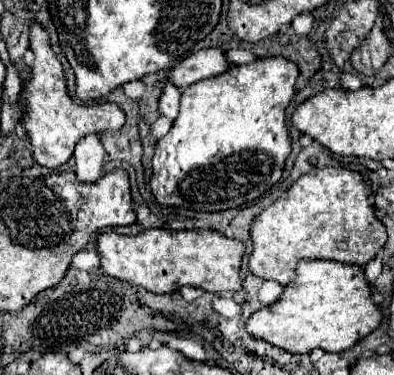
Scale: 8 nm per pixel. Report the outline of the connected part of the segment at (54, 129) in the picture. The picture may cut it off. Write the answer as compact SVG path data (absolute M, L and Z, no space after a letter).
M31 21L29 25L29 45L35 55L31 65L31 77L23 83L19 93L19 109L21 109L21 127L27 131L29 141L33 145L33 157L39 165L47 169L57 169L73 155L75 143L91 133L103 131L117 131L125 123L125 113L113 103L97 103L97 105L79 105L67 93L65 77L61 63L57 61L51 45L49 35L45 29Z

